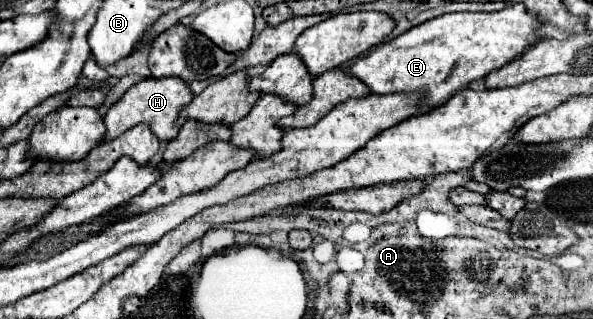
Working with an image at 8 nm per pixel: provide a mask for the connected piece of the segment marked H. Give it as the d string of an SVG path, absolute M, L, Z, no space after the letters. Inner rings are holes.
M149 78L149 80L143 80L143 82L137 82L135 86L131 86L125 96L113 104L103 122L107 126L107 132L103 136L103 142L109 142L109 140L115 140L119 134L123 134L125 130L145 122L149 124L151 132L159 138L159 142L169 142L177 136L179 128L183 126L183 118L179 118L179 110L183 106L187 106L191 102L191 92L189 92L189 86L181 80L181 78L161 78L161 80L155 80L155 78Z

